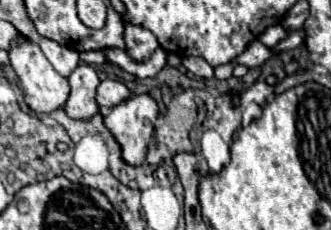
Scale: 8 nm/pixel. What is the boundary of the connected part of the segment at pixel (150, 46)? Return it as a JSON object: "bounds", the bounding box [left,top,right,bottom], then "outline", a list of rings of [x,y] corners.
{"bounds":[124,26,160,62],"outline":[[[126,26],[124,40],[128,46],[128,54],[138,62],[150,58],[152,52],[160,46],[158,38],[150,30],[144,30],[140,26]]]}

